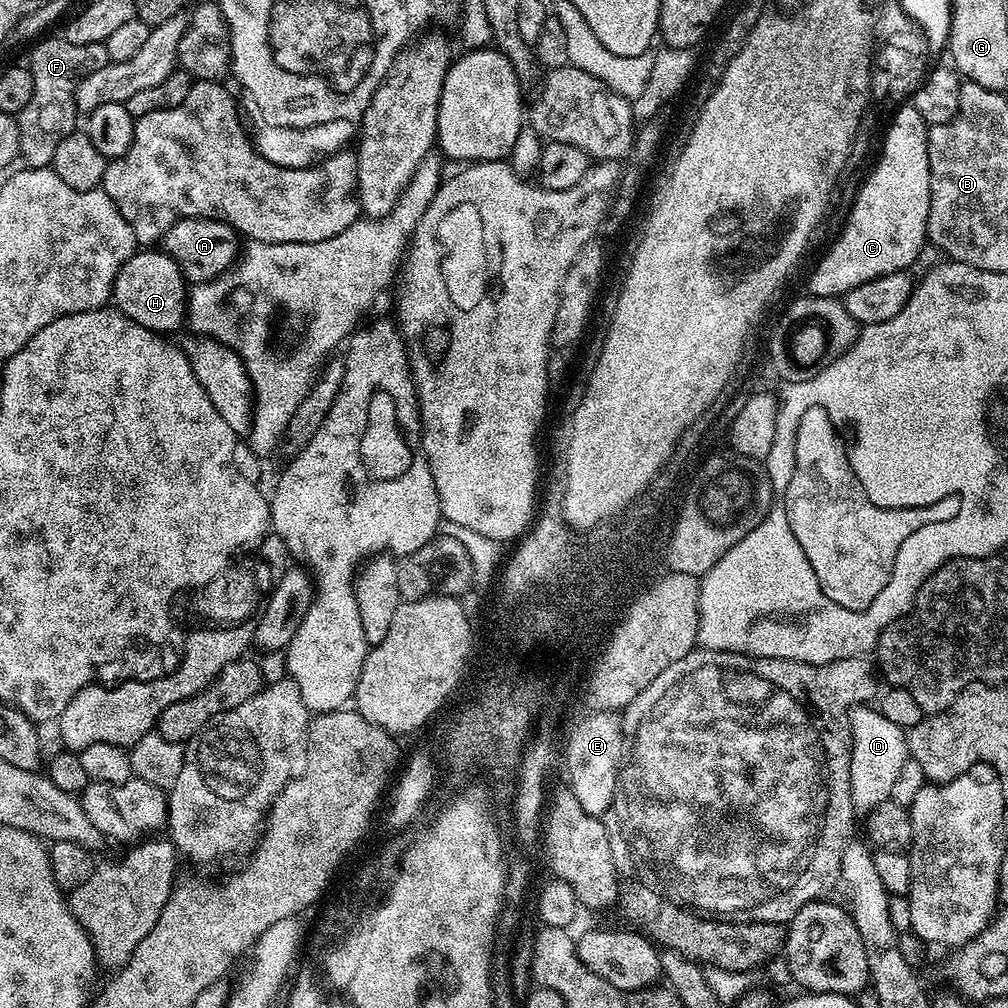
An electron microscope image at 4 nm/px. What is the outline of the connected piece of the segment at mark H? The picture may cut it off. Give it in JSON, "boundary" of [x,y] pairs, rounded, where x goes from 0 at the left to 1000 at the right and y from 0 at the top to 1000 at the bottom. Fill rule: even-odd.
{"boundary":[[[137,248],[117,268],[115,279],[111,285],[111,298],[117,309],[125,315],[137,319],[137,323],[145,323],[150,329],[168,331],[175,329],[185,321],[185,303],[187,300],[188,287],[185,285],[185,279],[173,256],[169,256],[166,250],[162,248]]]}

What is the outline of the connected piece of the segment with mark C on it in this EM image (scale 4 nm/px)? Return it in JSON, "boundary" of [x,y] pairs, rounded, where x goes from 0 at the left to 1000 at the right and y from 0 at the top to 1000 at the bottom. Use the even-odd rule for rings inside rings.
{"boundary":[[[893,105],[888,110],[869,168],[858,177],[857,184],[855,179],[836,225],[824,239],[825,247],[811,260],[802,278],[801,289],[807,294],[833,296],[847,288],[847,284],[855,284],[855,280],[904,267],[913,249],[919,246],[923,212],[923,123],[906,105]]]}

